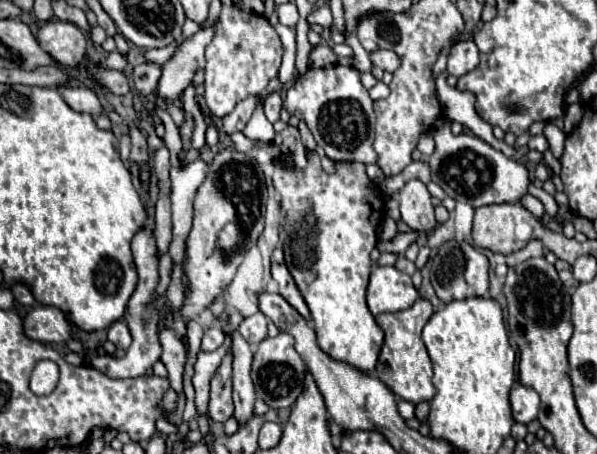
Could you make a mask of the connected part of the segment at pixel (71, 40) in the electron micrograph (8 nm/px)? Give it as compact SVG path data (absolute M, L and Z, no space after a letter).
M52 18L40 26L36 40L42 46L42 50L52 54L64 68L76 68L76 64L82 60L84 34L72 22Z

